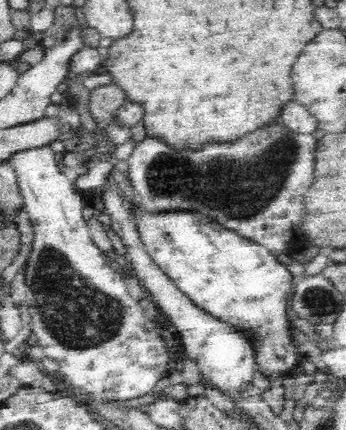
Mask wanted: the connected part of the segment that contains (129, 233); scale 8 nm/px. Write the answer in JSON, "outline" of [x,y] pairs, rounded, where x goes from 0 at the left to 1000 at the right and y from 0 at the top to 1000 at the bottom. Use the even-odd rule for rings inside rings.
{"outline":[[[301,433],[295,465],[303,474],[301,493],[324,512],[324,535],[364,572],[364,584],[370,584],[364,598],[382,637],[396,644],[402,663],[428,674],[434,698],[497,753],[509,784],[526,795],[532,830],[564,837],[587,879],[613,884],[613,898],[624,898],[642,914],[647,907],[671,907],[671,912],[691,907],[702,895],[728,888],[731,870],[743,860],[740,821],[734,807],[711,788],[711,779],[688,765],[673,765],[659,749],[633,744],[595,721],[569,714],[439,607],[408,565],[405,547],[387,526],[387,509],[361,481],[358,458],[338,449],[335,435]]]}

